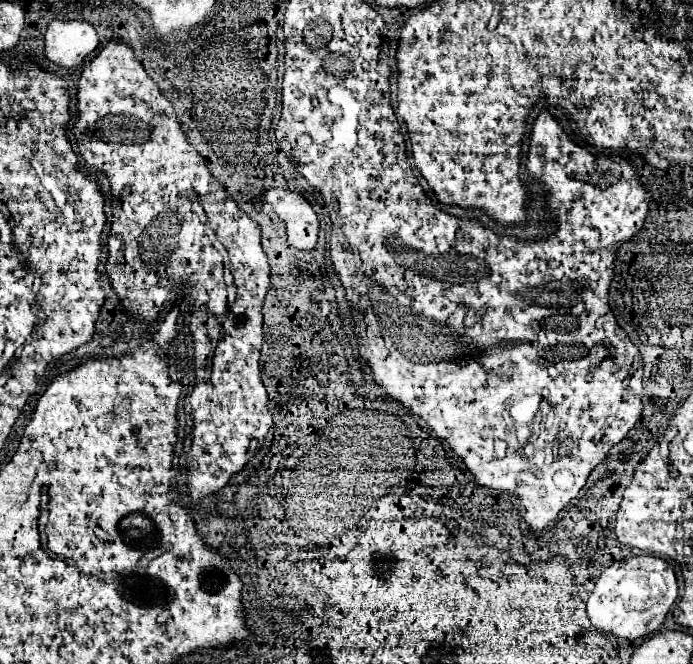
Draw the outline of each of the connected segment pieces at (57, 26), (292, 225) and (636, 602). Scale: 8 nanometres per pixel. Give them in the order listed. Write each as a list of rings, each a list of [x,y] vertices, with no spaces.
[[[51,21],[45,33],[45,59],[59,67],[79,67],[99,47],[97,33],[87,21]]]
[[[269,189],[263,199],[273,207],[277,217],[287,227],[287,241],[295,249],[311,251],[317,243],[319,221],[311,205],[295,191],[289,189]]]
[[[639,555],[615,561],[601,573],[587,601],[587,615],[595,629],[633,641],[659,631],[675,599],[677,579],[673,567],[661,557]]]

